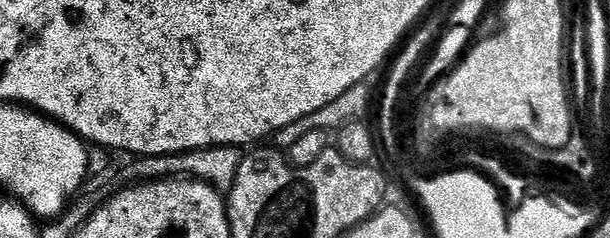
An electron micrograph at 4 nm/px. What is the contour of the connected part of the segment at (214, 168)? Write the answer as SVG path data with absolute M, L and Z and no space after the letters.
M93 145L88 152L89 166L81 191L96 194L106 188L120 188L144 181L159 181L171 177L192 177L209 183L226 194L234 186L236 172L242 159L241 151L233 146L212 146L202 150L190 150L182 154L136 155L126 149L112 149Z

